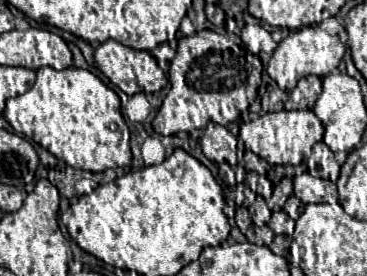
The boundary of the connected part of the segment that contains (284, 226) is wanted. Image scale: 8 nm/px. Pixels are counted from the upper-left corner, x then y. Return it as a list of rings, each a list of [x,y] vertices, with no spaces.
[[[278,210],[278,212],[272,212],[272,218],[270,218],[268,226],[274,230],[274,234],[282,234],[292,239],[295,221],[292,220],[284,210]]]

